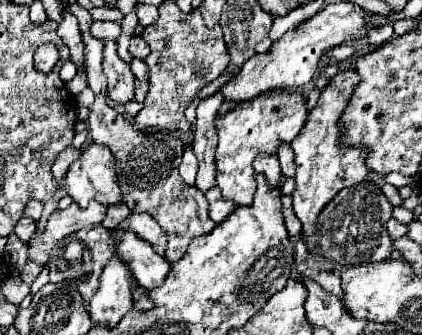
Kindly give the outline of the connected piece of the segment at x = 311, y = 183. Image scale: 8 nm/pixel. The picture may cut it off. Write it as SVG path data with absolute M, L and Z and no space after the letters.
M346 68L336 74L328 88L320 92L316 106L310 110L306 124L292 140L292 150L296 154L296 190L292 192L294 198L294 212L302 222L302 234L310 236L314 232L314 222L318 212L346 186L354 186L366 178L370 172L364 164L366 150L362 148L338 148L338 120L352 96L354 86L358 84L358 74L354 68Z

